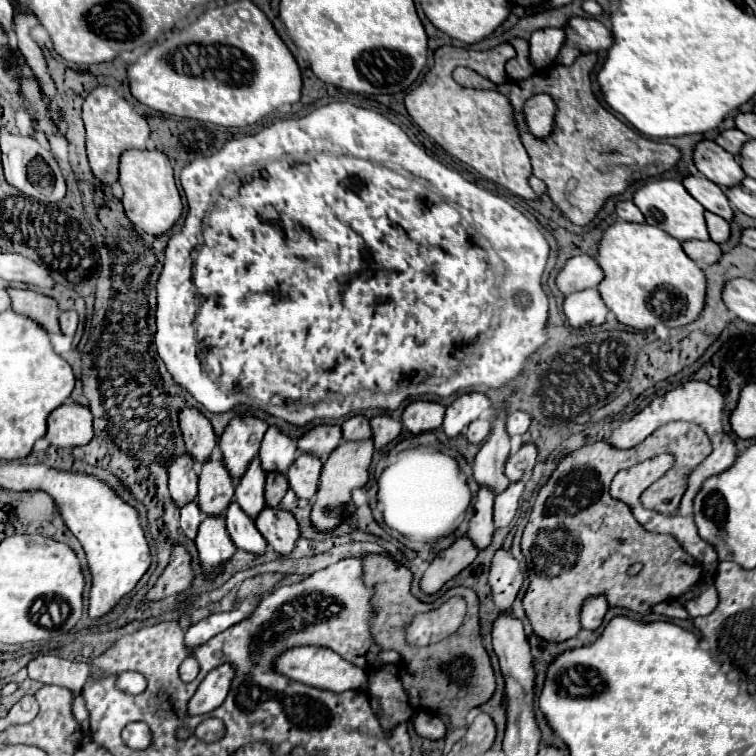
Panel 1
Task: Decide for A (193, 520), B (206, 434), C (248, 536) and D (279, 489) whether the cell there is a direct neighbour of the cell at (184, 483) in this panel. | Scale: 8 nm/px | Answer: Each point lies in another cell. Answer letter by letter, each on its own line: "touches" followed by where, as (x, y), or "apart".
A: touches (187, 502)
B: touches (192, 457)
C: apart
D: apart

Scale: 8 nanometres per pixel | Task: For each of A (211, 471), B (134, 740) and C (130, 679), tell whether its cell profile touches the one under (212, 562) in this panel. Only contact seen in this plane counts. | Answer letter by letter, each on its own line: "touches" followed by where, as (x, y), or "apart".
A: touches (214, 514)
B: apart
C: apart

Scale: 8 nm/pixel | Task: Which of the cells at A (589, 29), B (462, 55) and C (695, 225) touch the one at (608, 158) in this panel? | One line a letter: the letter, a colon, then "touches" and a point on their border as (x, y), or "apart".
A: touches (583, 53)
B: touches (482, 76)
C: touches (653, 177)

